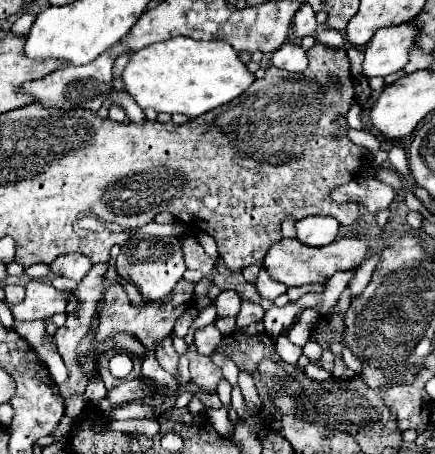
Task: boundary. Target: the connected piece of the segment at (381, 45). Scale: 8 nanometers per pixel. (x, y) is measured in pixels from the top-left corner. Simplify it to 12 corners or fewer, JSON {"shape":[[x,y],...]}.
{"shape":[[379,29],[365,45],[363,75],[387,77],[405,67],[417,29]]}

